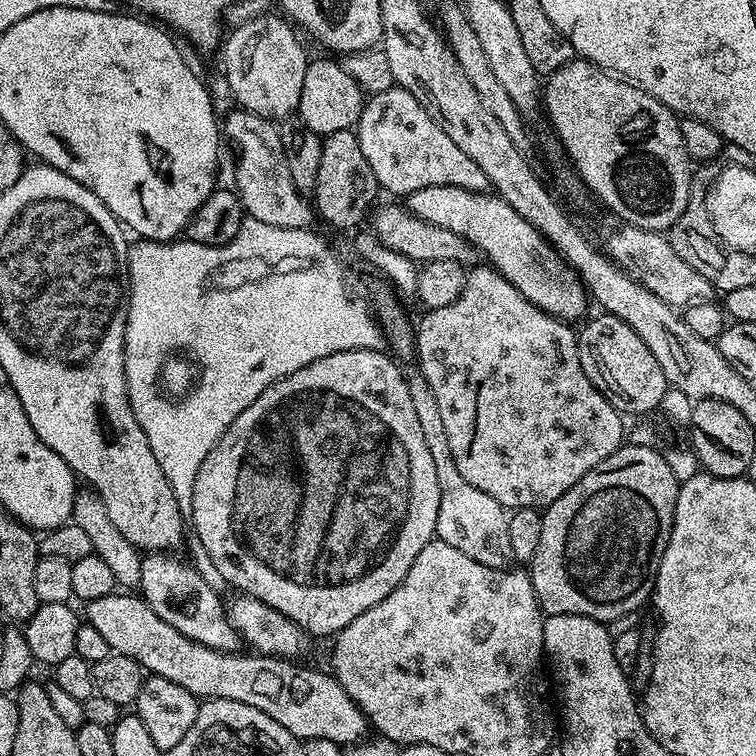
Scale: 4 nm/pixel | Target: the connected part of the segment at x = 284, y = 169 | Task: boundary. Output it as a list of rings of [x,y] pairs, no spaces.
[[[233,110],[223,117],[222,136],[236,147],[236,184],[234,191],[244,206],[245,213],[258,222],[267,222],[270,226],[283,228],[306,228],[314,220],[314,208],[309,197],[298,194],[298,186],[294,186],[294,178],[290,178],[290,166],[286,166],[284,151],[280,145],[280,134],[275,123],[262,118],[253,112]]]

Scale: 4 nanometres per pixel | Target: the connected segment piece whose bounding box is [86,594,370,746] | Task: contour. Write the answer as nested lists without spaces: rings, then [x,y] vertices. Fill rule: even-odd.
[[[113,594],[87,601],[87,623],[92,624],[117,656],[134,658],[145,673],[170,678],[182,690],[190,690],[198,698],[237,700],[270,714],[274,722],[286,726],[301,742],[312,738],[328,738],[341,746],[359,744],[369,735],[370,725],[362,710],[342,690],[336,677],[316,668],[303,668],[288,658],[259,654],[233,654],[202,646],[186,634],[178,634],[170,622],[162,622],[139,594]]]

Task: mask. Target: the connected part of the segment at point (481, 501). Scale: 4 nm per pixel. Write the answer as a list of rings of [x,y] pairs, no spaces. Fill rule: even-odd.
[[[418,370],[407,373],[410,398],[414,402],[414,410],[418,414],[418,422],[422,425],[422,438],[430,450],[430,458],[434,458],[434,470],[438,470],[438,486],[440,487],[440,509],[436,523],[436,536],[442,542],[453,544],[462,554],[470,554],[482,558],[484,563],[498,568],[508,568],[512,560],[512,528],[508,525],[509,513],[490,494],[482,494],[462,474],[458,474],[458,466],[454,466],[450,454],[450,441],[446,439],[446,425],[442,423],[442,413],[438,411],[438,401],[434,399],[434,390],[426,382],[424,375]]]

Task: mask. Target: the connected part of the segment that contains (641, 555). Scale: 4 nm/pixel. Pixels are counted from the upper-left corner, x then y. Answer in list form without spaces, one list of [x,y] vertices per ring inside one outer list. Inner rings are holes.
[[[631,442],[625,443],[614,454],[610,454],[610,458],[598,462],[598,466],[594,466],[594,470],[586,473],[577,484],[570,486],[570,490],[566,490],[566,494],[562,494],[562,498],[558,498],[553,504],[549,504],[547,508],[543,509],[544,521],[540,524],[540,537],[536,540],[536,549],[532,552],[530,575],[532,585],[536,591],[536,598],[540,602],[541,609],[548,616],[569,612],[570,614],[589,616],[601,622],[609,622],[622,617],[622,615],[640,610],[643,604],[647,605],[649,603],[652,587],[656,584],[658,566],[662,562],[662,554],[666,550],[666,542],[670,542],[674,510],[676,509],[681,486],[681,481],[676,479],[674,470],[668,465],[667,455],[663,451],[661,453],[655,452],[654,449],[655,447],[652,446],[638,445]]]

